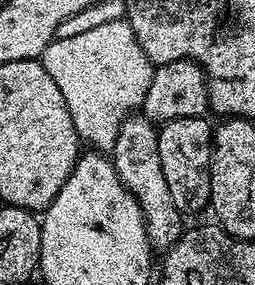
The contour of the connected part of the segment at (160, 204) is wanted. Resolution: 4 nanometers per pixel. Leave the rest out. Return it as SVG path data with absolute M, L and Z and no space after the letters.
M132 113L121 121L121 129L117 133L113 162L117 177L133 193L137 205L143 214L143 224L147 240L156 252L166 252L172 247L185 230L185 216L173 205L173 197L169 194L169 185L165 181L165 173L161 170L161 153L159 152L159 133L156 124L145 118L142 113Z

